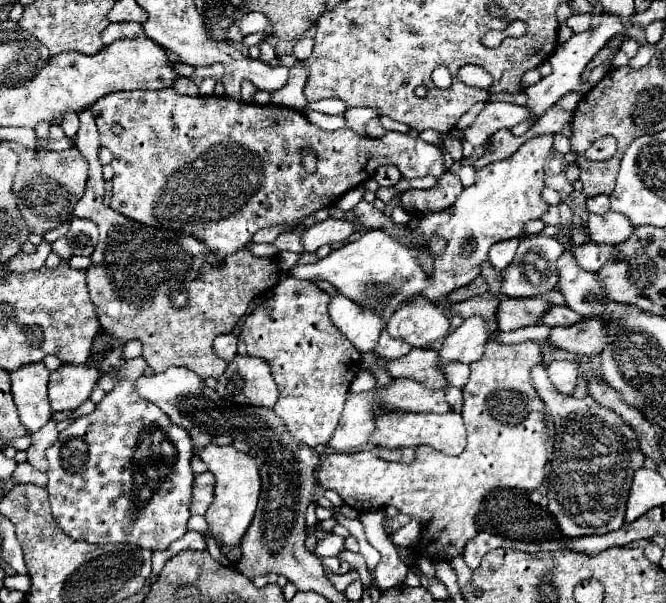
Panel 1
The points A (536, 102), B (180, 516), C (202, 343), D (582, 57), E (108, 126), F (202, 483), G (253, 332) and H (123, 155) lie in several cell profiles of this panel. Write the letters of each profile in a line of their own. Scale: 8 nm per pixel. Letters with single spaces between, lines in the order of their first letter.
A D
B
C
E H
F
G

